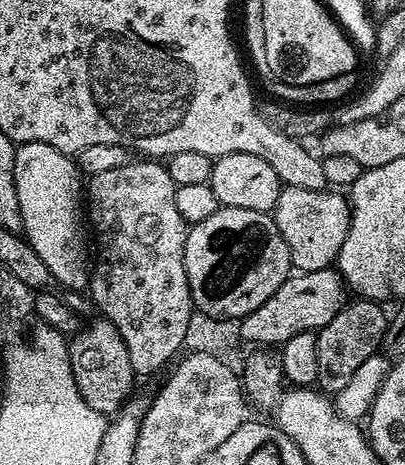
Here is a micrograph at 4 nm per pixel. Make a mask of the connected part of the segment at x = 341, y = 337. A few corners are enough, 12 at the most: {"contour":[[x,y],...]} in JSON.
{"contour":[[351,299],[317,333],[318,388],[334,395],[380,352],[389,313]]}

